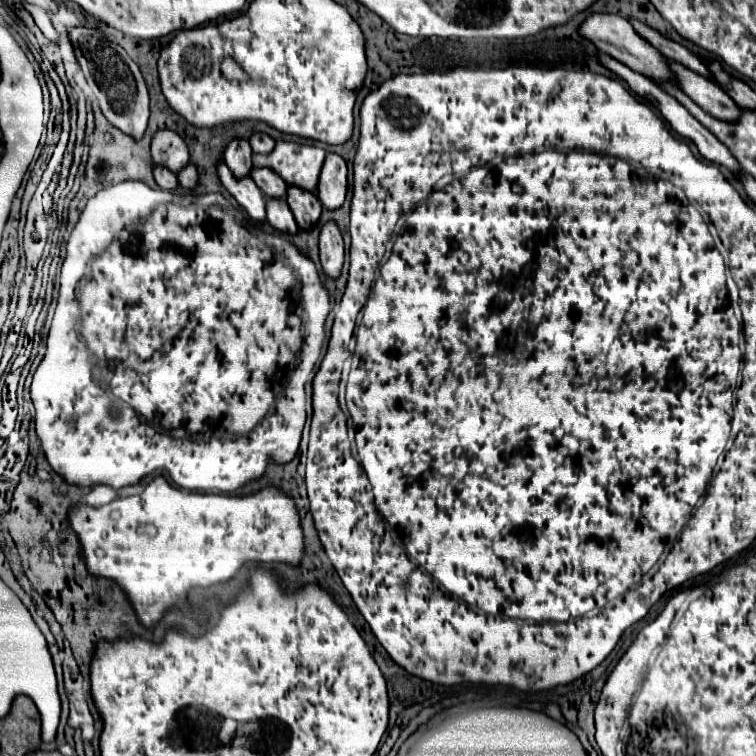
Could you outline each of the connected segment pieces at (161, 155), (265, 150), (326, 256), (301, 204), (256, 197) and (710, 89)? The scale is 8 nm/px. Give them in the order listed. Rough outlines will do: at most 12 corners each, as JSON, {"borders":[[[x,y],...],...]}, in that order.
{"borders":[[[158,131],[152,159],[178,173],[190,163],[182,137]],[[254,133],[250,145],[254,153],[268,155],[274,139],[266,133]],[[330,221],[320,231],[320,265],[338,279],[344,265],[344,243]],[[288,187],[288,201],[300,229],[310,231],[322,215],[314,193]],[[222,161],[224,187],[254,223],[266,223],[266,199],[252,179],[238,181]],[[678,63],[684,93],[706,113],[728,123],[740,107],[716,83],[698,79]]]}

